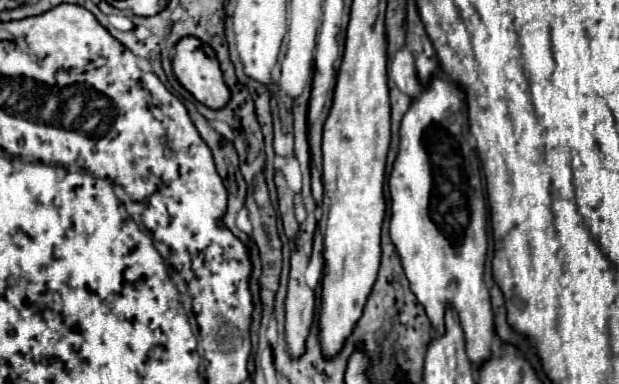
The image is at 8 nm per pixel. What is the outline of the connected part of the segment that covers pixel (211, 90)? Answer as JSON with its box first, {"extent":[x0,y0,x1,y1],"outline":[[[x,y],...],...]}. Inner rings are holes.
{"extent":[172,37,230,109],"outline":[[[184,37],[178,41],[176,45],[176,55],[172,59],[172,69],[174,75],[178,77],[178,81],[206,107],[212,109],[222,109],[228,101],[230,101],[230,89],[226,87],[224,79],[222,79],[222,69],[220,63],[216,59],[216,53],[210,45],[202,43],[196,37]]]}

